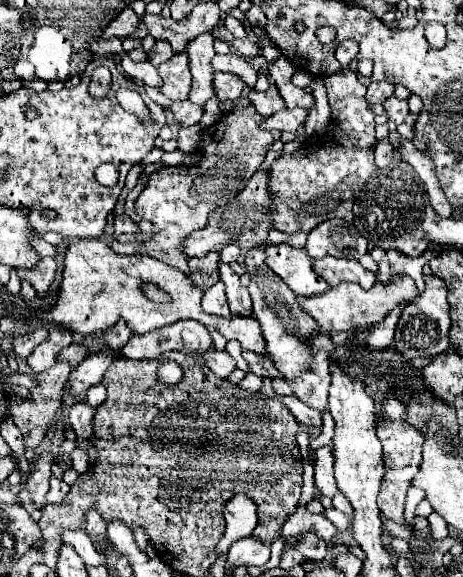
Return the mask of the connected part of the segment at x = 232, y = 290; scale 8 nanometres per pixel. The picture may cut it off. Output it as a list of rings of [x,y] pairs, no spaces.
[[[219,262],[219,276],[225,282],[225,292],[229,308],[233,314],[251,314],[251,298],[247,288],[239,282],[239,276],[229,268],[229,264]]]

